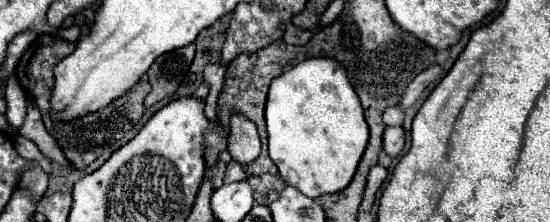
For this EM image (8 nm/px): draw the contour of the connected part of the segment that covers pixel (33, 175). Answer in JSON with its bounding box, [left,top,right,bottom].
[20,166,48,196]

